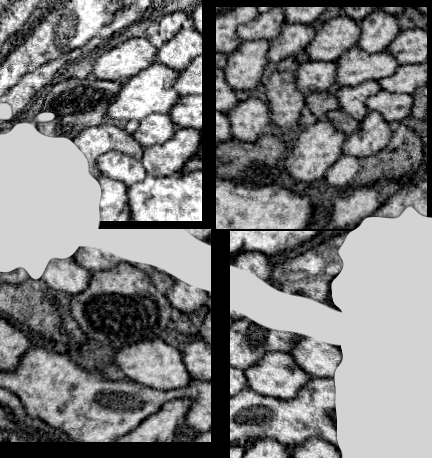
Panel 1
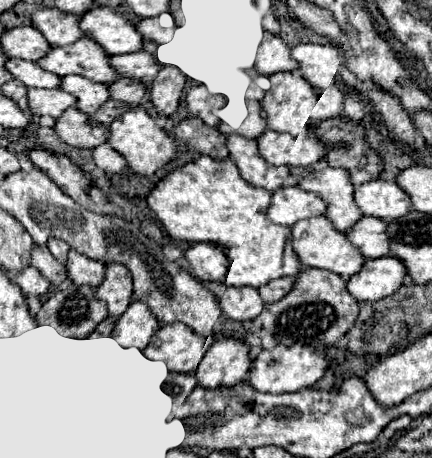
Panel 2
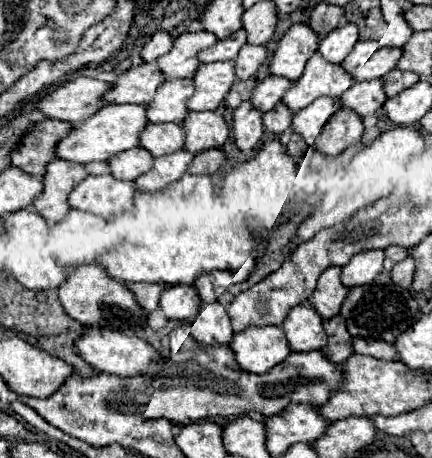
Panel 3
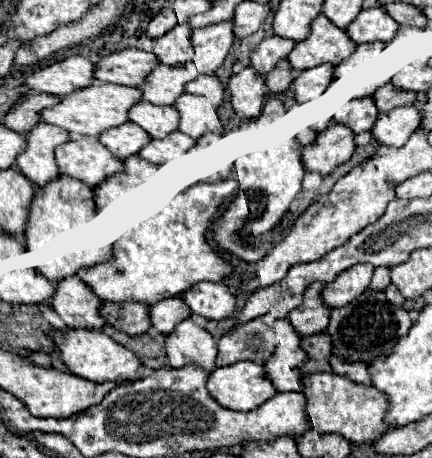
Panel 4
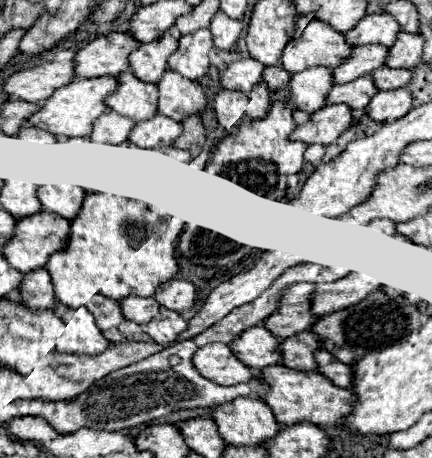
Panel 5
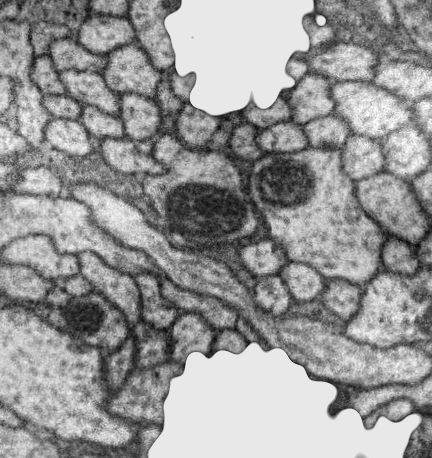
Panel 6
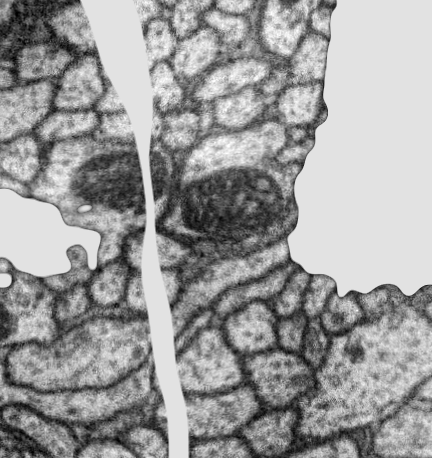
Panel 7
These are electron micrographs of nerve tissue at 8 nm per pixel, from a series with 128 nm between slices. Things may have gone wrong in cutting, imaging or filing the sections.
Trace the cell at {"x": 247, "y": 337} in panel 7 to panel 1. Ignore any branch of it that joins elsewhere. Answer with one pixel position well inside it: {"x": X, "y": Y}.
{"x": 318, "y": 357}

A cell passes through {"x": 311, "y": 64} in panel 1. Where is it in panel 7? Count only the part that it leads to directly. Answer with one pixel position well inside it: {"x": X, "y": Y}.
{"x": 226, "y": 80}

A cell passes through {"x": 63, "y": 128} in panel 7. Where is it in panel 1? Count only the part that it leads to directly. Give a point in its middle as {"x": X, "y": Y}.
{"x": 155, "y": 129}

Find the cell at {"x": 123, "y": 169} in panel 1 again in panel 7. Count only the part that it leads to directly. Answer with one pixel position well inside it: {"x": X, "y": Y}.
{"x": 19, "y": 160}

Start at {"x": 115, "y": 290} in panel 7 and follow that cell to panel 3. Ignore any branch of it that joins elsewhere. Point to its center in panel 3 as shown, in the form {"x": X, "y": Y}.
{"x": 180, "y": 303}

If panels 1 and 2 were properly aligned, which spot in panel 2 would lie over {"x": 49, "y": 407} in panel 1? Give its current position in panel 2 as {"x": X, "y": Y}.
{"x": 353, "y": 428}

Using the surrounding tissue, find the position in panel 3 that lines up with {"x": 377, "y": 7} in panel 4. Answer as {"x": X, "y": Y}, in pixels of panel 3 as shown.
{"x": 363, "y": 43}

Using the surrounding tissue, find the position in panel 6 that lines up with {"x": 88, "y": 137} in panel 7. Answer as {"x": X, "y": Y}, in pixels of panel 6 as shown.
{"x": 319, "y": 137}

